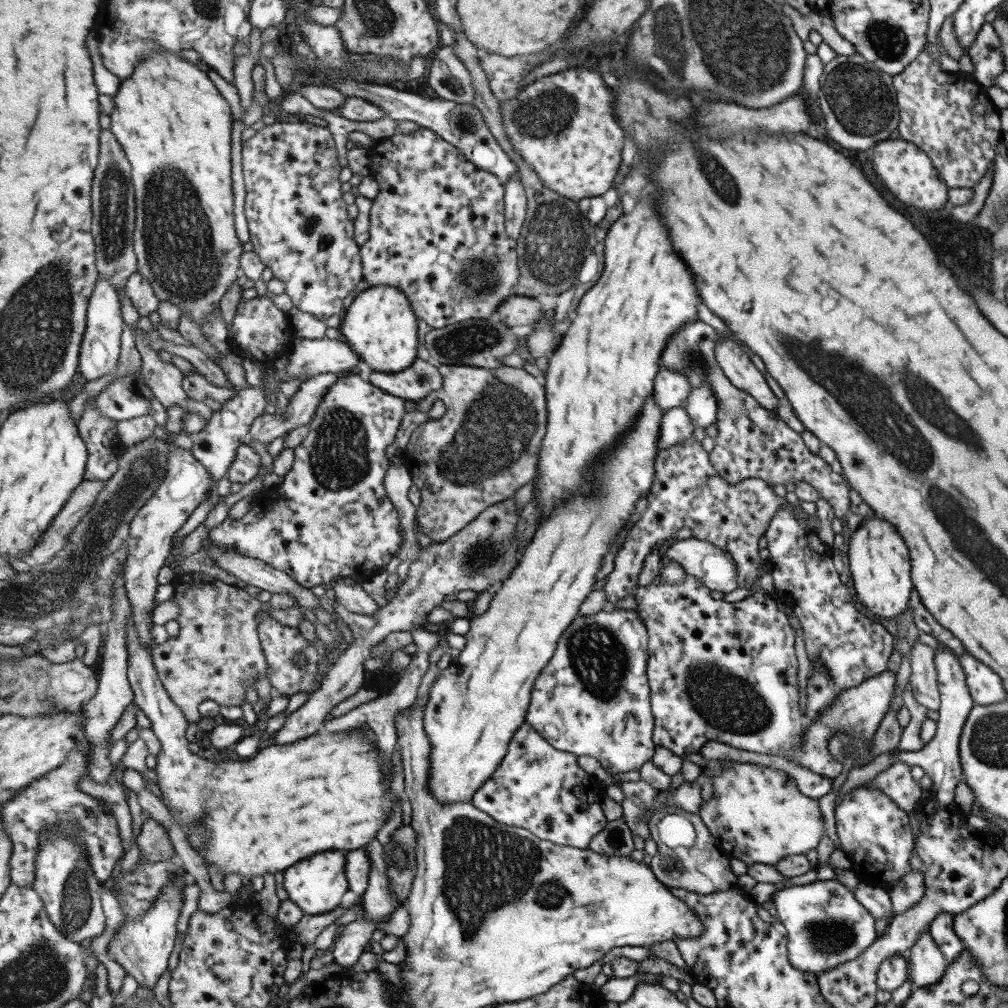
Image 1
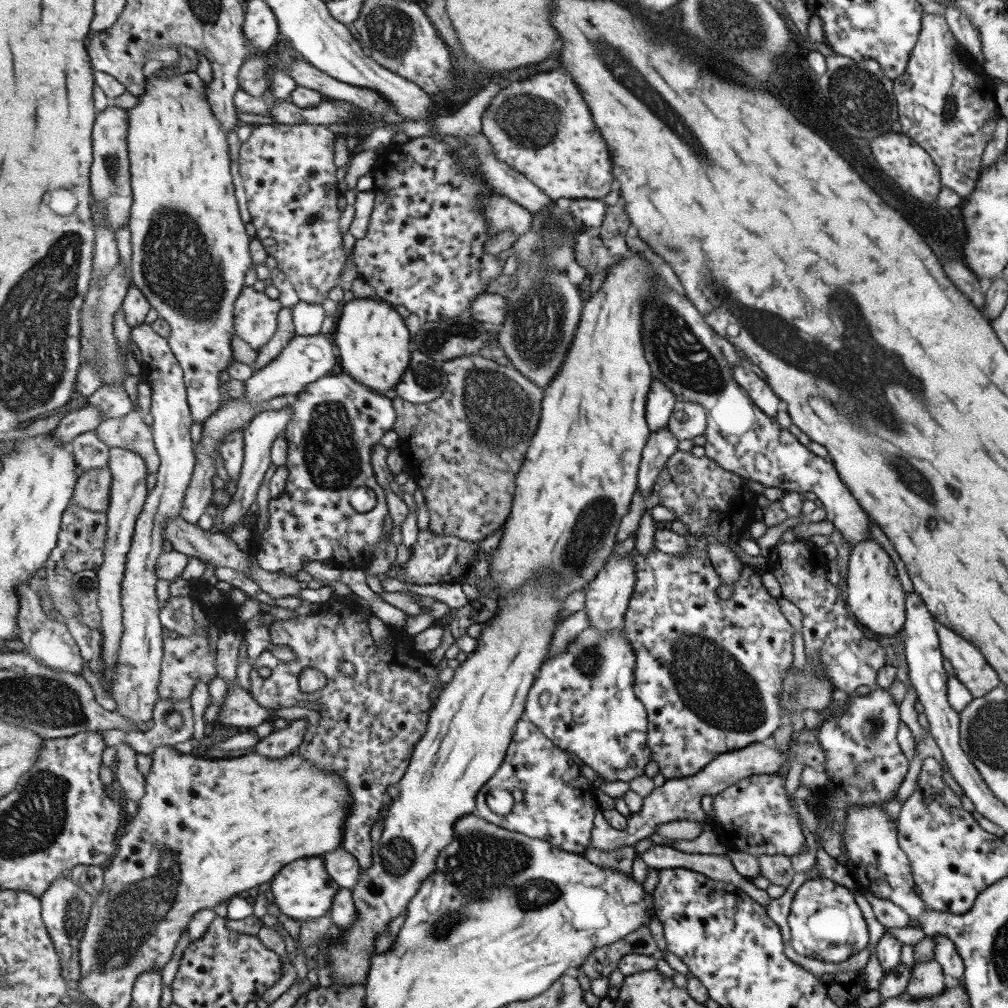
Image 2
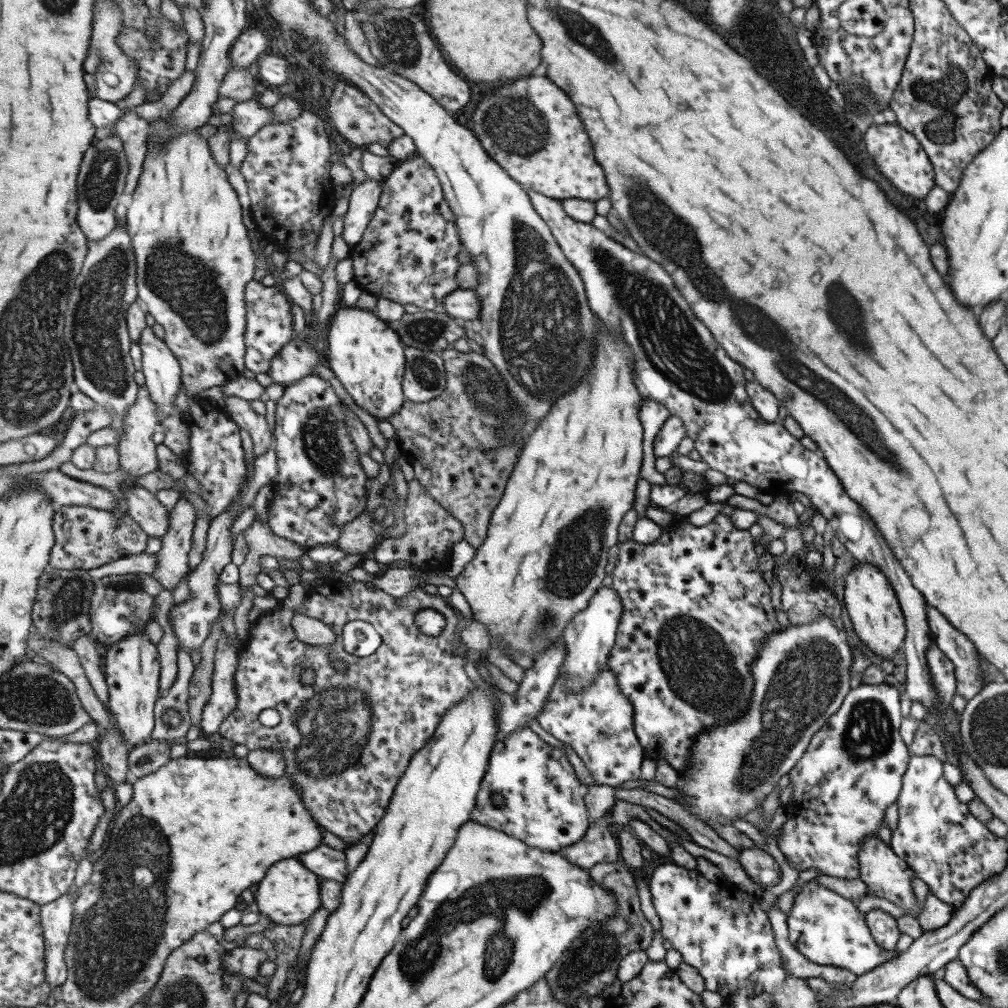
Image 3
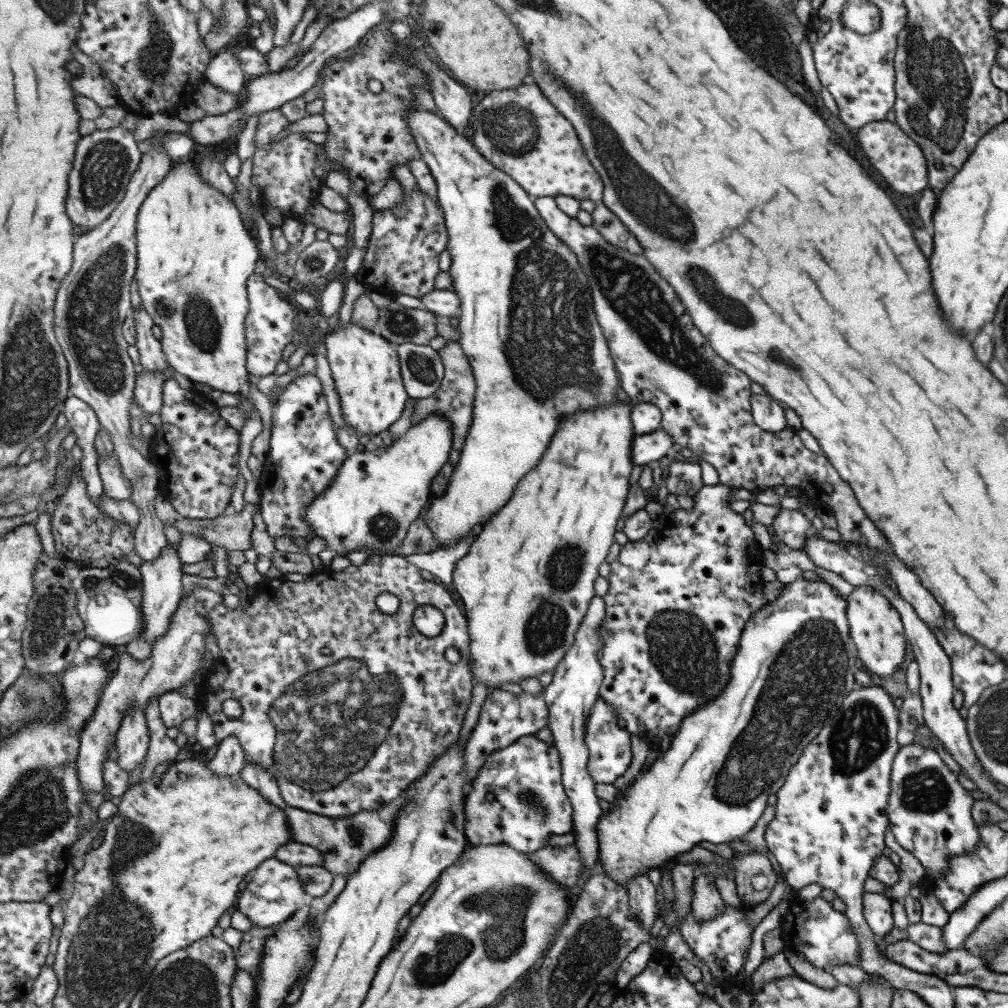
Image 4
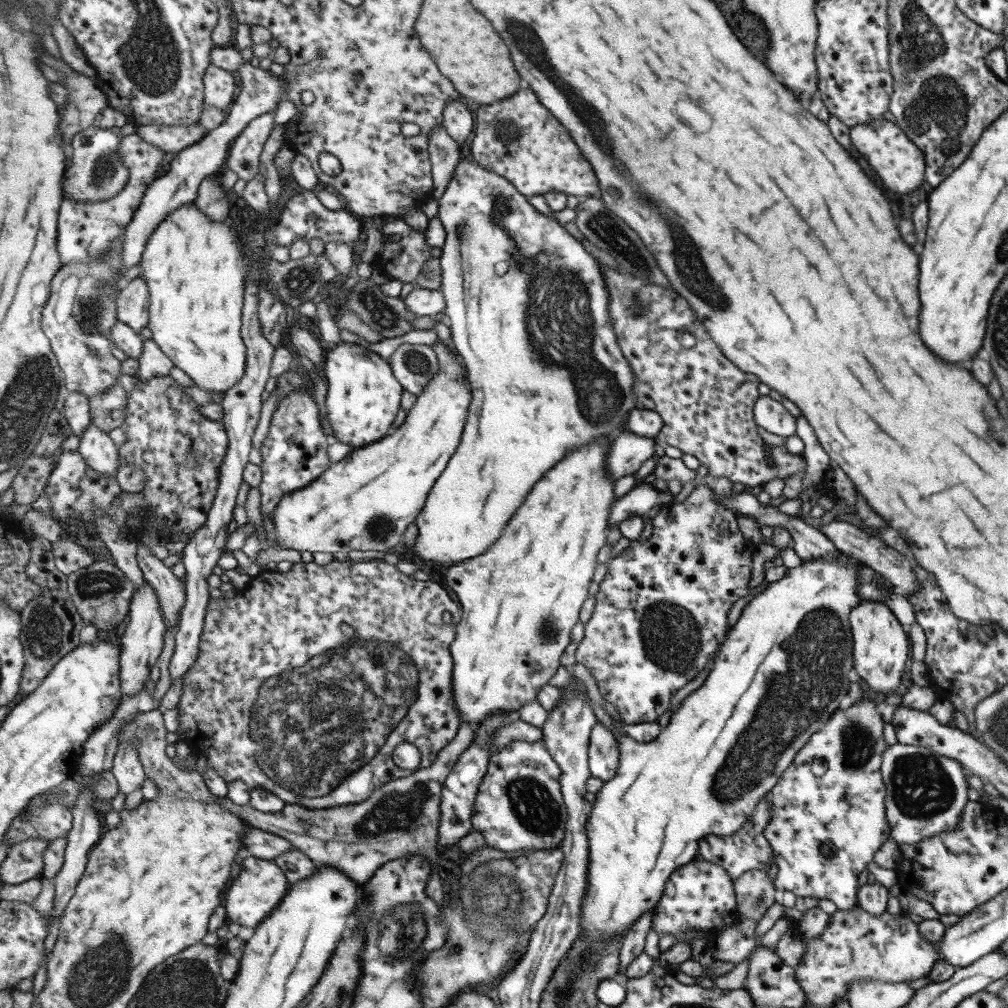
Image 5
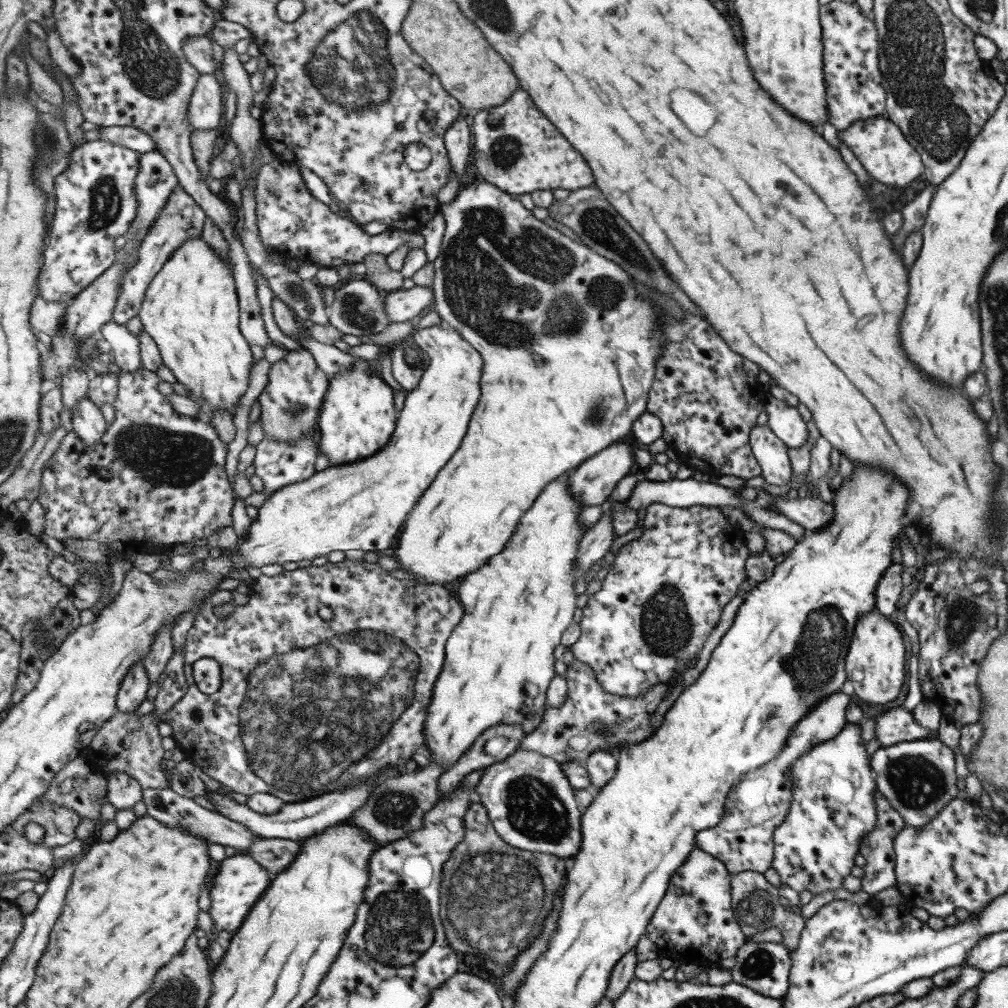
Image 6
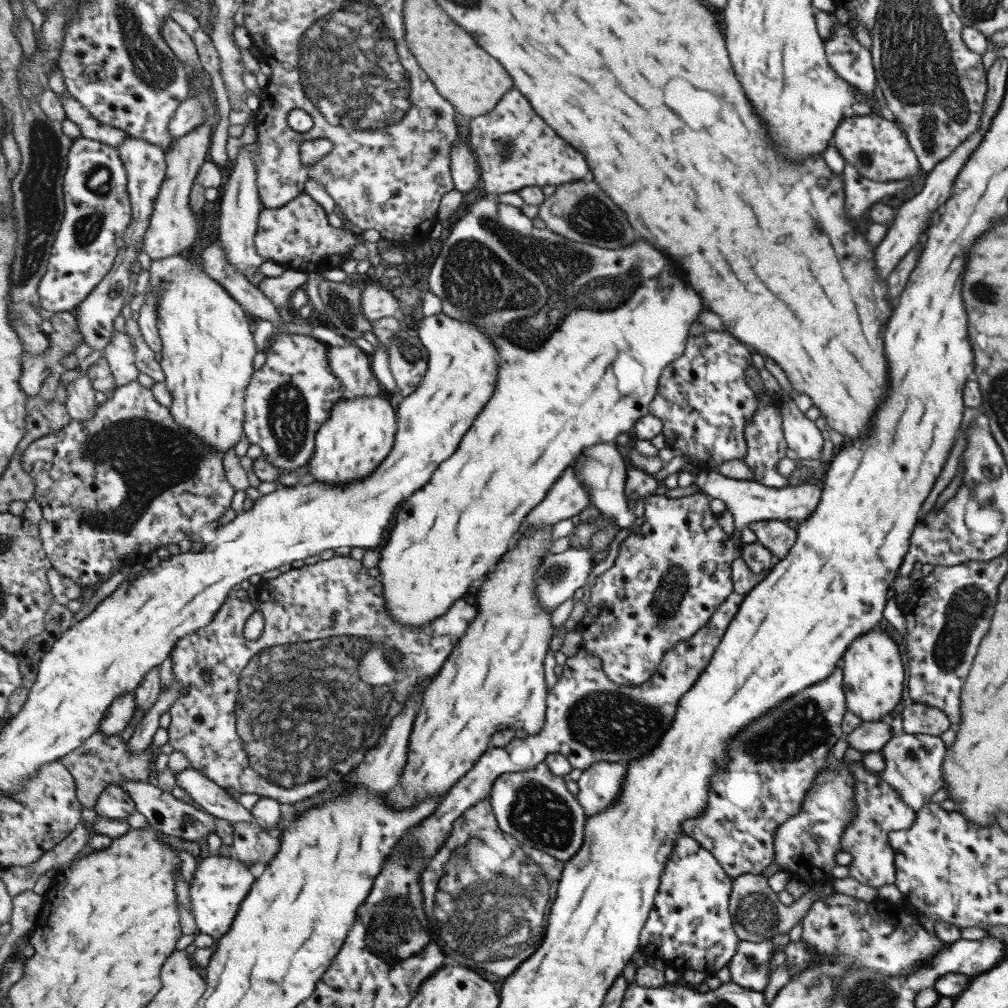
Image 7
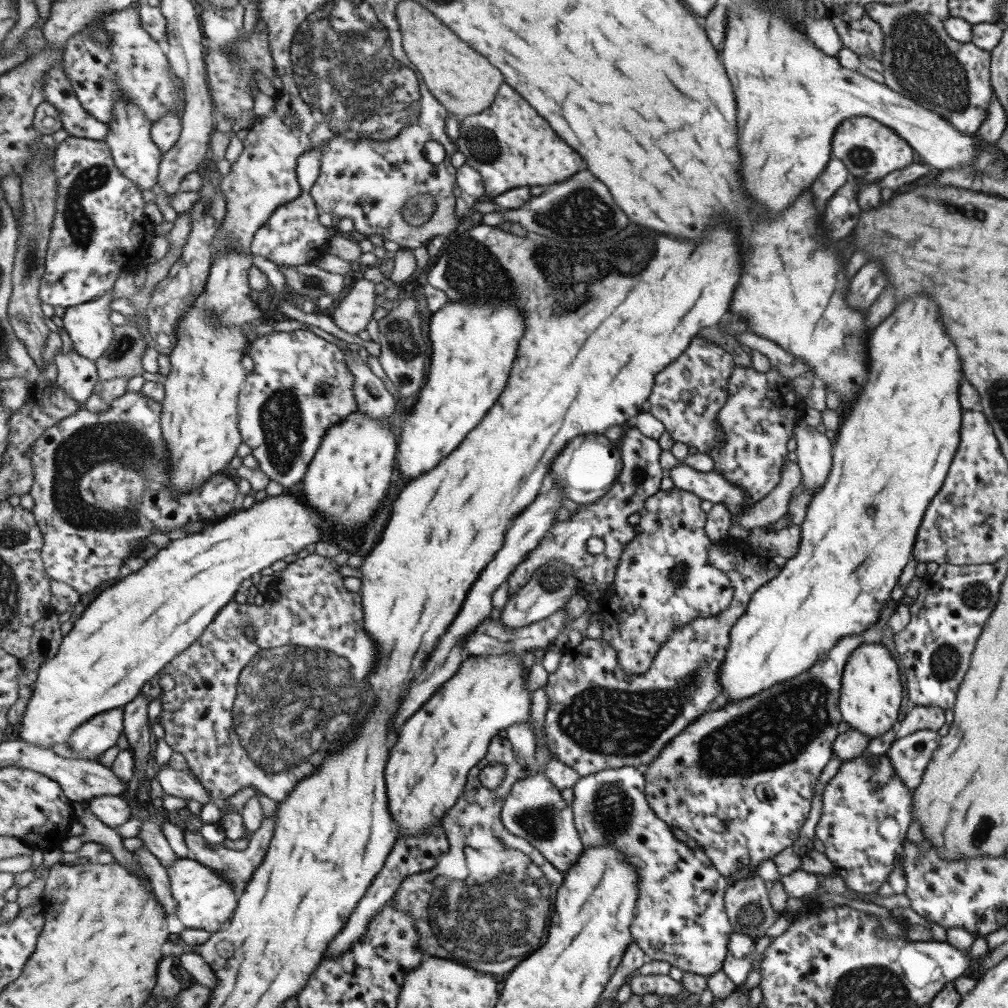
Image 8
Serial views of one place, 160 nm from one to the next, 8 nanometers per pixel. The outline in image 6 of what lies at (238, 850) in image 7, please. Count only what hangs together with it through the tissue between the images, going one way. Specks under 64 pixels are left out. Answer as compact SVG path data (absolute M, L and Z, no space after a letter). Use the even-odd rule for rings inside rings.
M259 837L245 854L255 858L255 861L262 864L273 877L276 877L281 871L288 869L288 866L297 858L301 845L301 842L291 839L278 841Z

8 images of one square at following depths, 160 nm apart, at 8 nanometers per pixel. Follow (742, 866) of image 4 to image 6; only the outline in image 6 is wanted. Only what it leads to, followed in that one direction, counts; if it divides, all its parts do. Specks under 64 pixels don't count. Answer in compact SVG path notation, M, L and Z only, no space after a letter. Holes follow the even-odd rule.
M743 871L730 875L730 905L733 918L739 925L746 940L750 940L757 932L763 932L767 928L777 928L783 941L781 944L791 952L798 945L801 929L804 927L804 918L799 914L786 911L779 903L777 887L766 881L758 872Z

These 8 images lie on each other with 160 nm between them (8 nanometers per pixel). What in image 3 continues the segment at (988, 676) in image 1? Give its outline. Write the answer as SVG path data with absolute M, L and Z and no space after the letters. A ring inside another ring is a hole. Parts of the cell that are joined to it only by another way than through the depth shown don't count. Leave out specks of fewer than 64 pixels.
M925 605L925 613L934 646L937 646L954 666L956 693L965 700L970 699L987 683L982 680L982 672L976 662L979 654L964 634L953 628L935 608Z

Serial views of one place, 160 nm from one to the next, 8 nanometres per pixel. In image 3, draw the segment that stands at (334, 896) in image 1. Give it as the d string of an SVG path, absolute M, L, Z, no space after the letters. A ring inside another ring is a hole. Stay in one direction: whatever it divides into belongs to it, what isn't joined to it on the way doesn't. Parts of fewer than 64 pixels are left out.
M299 858L275 863L267 871L266 878L258 884L255 901L259 913L263 917L268 917L273 924L285 926L301 924L322 906L321 876L309 870Z

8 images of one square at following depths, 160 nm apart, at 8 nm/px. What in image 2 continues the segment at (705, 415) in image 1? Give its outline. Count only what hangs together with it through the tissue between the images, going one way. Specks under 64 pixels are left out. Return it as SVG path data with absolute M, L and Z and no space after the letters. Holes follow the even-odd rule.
M675 401L666 429L676 440L689 440L705 430L705 409L694 401Z

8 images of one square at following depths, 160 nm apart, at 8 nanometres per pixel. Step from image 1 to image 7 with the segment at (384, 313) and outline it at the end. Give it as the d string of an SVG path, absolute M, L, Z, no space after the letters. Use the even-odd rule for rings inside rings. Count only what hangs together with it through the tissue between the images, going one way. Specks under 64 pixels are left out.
M386 394L355 396L341 399L330 419L316 435L314 458L307 469L315 481L327 484L353 484L378 471L393 450L398 432L398 411L391 406Z

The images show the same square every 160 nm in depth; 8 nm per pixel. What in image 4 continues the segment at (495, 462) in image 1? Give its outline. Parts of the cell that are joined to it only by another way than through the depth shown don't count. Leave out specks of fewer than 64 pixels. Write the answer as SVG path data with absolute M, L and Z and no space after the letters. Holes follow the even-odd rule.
M448 340L444 347L438 351L446 367L446 379L443 380L442 387L435 395L417 400L414 406L414 414L411 418L411 424L416 425L421 423L422 420L429 419L431 415L445 415L454 426L454 447L452 448L450 459L435 477L432 487L433 495L437 497L446 495L447 490L449 490L451 475L455 474L455 470L457 470L457 466L461 462L462 448L465 447L468 433L474 422L474 404L478 390L478 378L475 377L470 357L466 355L466 351L460 342Z

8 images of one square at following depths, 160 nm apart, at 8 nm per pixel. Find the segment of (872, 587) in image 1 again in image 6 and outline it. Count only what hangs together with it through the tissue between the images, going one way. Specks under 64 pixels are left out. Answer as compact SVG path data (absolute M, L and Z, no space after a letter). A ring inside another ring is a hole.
M877 611L857 617L844 658L846 679L851 682L853 692L867 704L885 704L901 692L905 678L905 646L899 629Z

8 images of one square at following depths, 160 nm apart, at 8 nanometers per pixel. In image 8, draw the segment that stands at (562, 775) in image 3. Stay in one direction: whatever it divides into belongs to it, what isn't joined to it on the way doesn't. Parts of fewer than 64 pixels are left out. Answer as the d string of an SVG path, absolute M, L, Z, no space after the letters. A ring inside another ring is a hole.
M538 769L514 783L511 794L503 803L502 821L507 830L531 842L544 858L563 873L569 872L583 855L582 835L575 824L573 803L567 804L549 776Z

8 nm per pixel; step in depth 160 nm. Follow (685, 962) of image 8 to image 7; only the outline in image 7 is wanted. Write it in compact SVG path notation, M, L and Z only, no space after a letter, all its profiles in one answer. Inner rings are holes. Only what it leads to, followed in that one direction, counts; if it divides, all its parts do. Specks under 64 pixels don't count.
M602 760L582 771L577 780L578 799L587 818L603 812L613 804L622 791L626 764ZM681 835L664 862L652 909L641 930L641 948L648 960L659 958L681 974L686 970L715 974L735 954L738 938L732 929L728 896L732 879L713 856L690 836Z

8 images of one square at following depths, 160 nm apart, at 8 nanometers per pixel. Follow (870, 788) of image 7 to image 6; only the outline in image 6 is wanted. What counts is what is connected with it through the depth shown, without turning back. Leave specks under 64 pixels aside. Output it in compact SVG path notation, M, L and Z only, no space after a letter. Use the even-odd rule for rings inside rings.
M879 791L874 792L874 803L876 814L875 826L869 832L866 832L866 835L863 835L862 839L858 842L859 855L865 859L865 864L862 866L863 874L860 878L860 889L869 894L871 898L877 892L881 892L885 888L891 888L895 884L892 842L895 834L906 826L903 818L899 816L899 813L887 802L887 799Z

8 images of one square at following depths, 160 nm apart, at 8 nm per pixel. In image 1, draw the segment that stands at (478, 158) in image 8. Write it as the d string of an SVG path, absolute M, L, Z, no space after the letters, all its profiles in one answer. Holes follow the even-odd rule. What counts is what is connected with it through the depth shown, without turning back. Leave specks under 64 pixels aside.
M570 67L533 81L522 89L519 98L507 100L501 105L505 133L525 163L535 169L547 188L577 202L583 198L601 196L605 190L609 190L619 168L623 132L615 122L615 114L611 112L615 98L607 90L610 92L594 71Z

